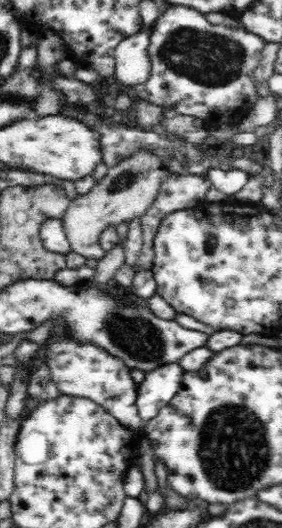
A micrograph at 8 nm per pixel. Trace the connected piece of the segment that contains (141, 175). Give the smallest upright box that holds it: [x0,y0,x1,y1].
[58,149,170,260]

